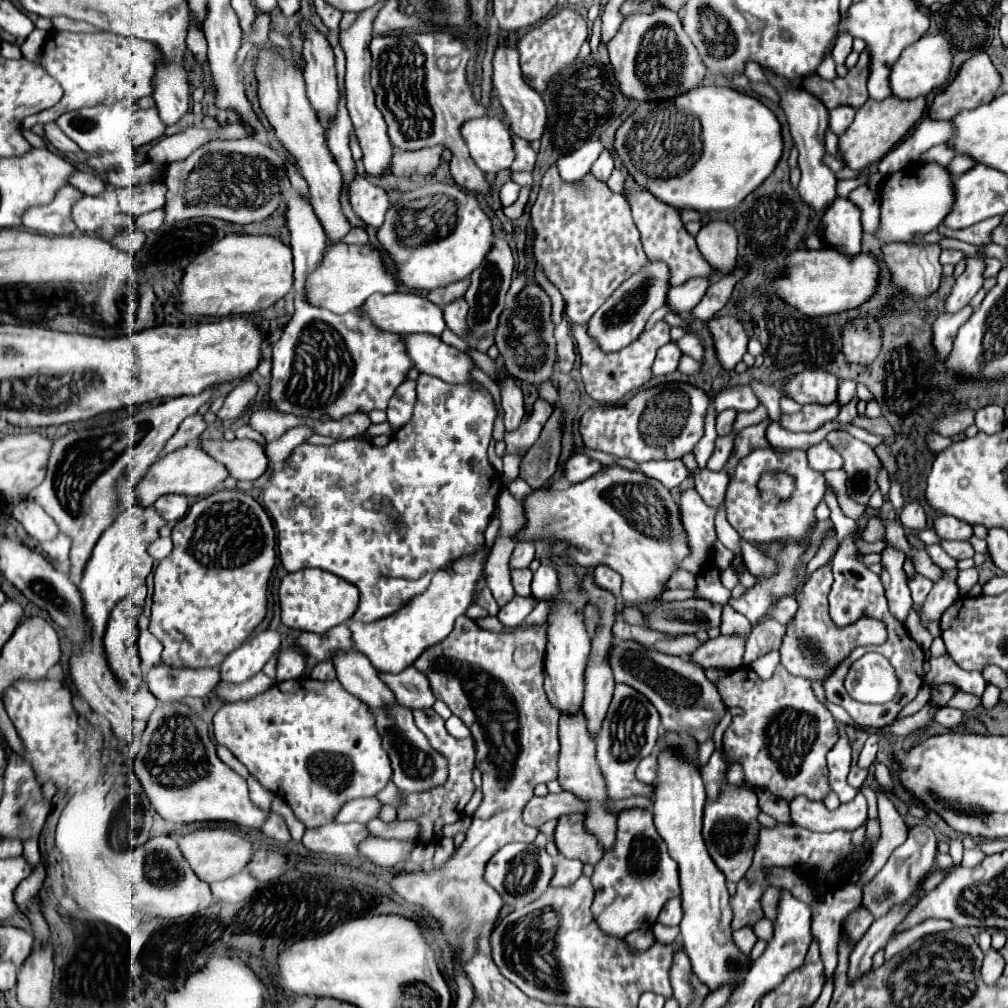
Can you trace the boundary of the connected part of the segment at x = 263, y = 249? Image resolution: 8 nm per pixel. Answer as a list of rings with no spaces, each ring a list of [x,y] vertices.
[[[227,235],[187,265],[177,305],[187,315],[251,315],[275,305],[291,289],[293,255],[289,245],[271,235]]]

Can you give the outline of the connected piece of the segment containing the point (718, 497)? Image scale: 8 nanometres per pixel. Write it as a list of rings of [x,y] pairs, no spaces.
[[[699,469],[694,471],[696,481],[702,477],[702,488],[700,487],[701,497],[707,505],[718,507],[724,502],[726,489],[729,484],[727,472],[723,469],[721,472],[712,472],[709,469]]]

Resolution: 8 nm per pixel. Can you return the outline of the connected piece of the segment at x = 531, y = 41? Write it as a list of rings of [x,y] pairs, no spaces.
[[[561,9],[555,15],[551,15],[543,25],[529,29],[519,41],[517,41],[517,51],[521,55],[521,71],[529,87],[535,87],[539,95],[547,93],[549,81],[561,73],[561,69],[569,67],[581,45],[587,41],[587,21],[581,13],[573,9]]]

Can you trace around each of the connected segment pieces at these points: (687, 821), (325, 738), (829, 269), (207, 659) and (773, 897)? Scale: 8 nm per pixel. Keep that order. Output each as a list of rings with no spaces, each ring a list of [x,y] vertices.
[[[659,753],[657,759],[659,759],[659,779],[655,779],[655,799],[651,811],[655,817],[655,827],[669,847],[671,859],[675,859],[679,865],[681,891],[683,891],[681,899],[685,911],[679,923],[683,951],[687,953],[697,979],[705,987],[709,987],[709,993],[713,993],[715,987],[723,987],[727,983],[739,985],[741,975],[745,975],[745,971],[749,969],[747,967],[749,961],[747,955],[741,953],[733,941],[733,929],[731,929],[733,911],[729,905],[725,875],[715,867],[701,837],[701,817],[707,799],[701,773],[697,771],[695,765],[679,759],[677,755]]]
[[[301,677],[295,681],[275,683],[265,693],[249,701],[225,703],[215,713],[213,727],[217,743],[227,747],[265,789],[285,799],[307,829],[331,823],[333,815],[349,799],[375,797],[393,775],[389,757],[375,731],[373,715],[369,715],[369,707],[359,697],[345,691],[337,679],[315,681]]]
[[[833,247],[819,251],[799,249],[791,259],[787,259],[787,273],[781,277],[773,289],[781,299],[787,299],[795,309],[805,315],[831,315],[859,307],[869,301],[879,287],[879,259],[871,253],[845,255]]]
[[[225,489],[193,503],[171,537],[173,551],[155,569],[149,631],[165,647],[165,665],[217,667],[267,613],[267,583],[275,567],[273,521],[251,495]]]
[[[771,887],[769,891],[765,891],[763,895],[763,911],[765,911],[765,917],[769,921],[775,921],[777,917],[777,905],[781,901],[781,893],[783,889],[777,889],[777,887]]]

